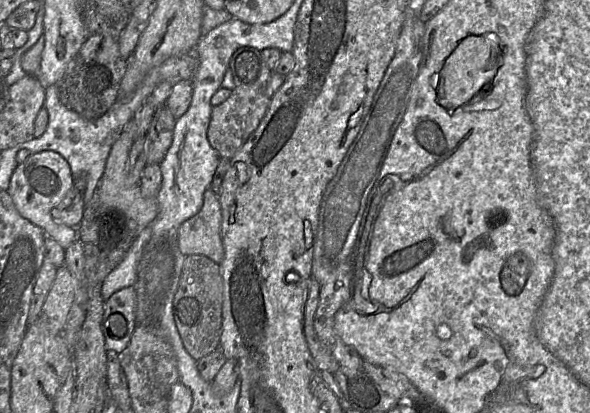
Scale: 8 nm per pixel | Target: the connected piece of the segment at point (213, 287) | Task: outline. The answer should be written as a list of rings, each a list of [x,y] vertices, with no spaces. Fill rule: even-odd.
[[[205,255],[186,256],[173,298],[173,315],[183,345],[196,361],[219,349],[222,304],[223,280],[220,265]]]

